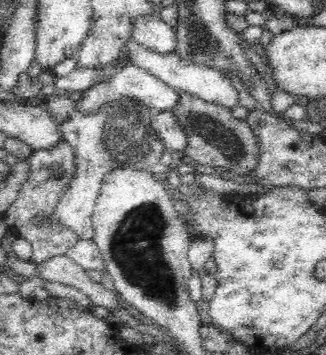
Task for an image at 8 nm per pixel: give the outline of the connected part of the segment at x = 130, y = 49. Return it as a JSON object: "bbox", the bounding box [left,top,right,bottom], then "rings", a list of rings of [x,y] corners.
{"bbox":[121,39,239,110],"rings":[[[131,39],[121,52],[127,56],[127,59],[130,61],[129,63],[133,63],[139,67],[143,66],[151,75],[158,77],[178,92],[188,93],[229,110],[239,103],[239,93],[229,78],[221,75],[220,71],[214,70],[211,67],[186,62],[184,59],[178,57],[176,51],[171,51],[167,55],[155,54],[153,51],[146,50],[145,47],[138,45],[137,42]]]}

